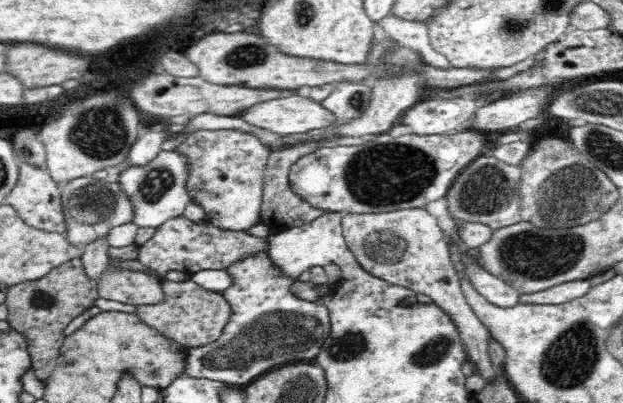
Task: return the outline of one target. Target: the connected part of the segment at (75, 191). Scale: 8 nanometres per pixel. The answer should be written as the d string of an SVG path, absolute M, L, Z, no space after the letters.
M89 180L79 184L68 182L61 188L61 191L64 203L64 235L67 241L73 245L87 245L96 239L106 237L113 227L133 221L135 208L133 208L129 196L125 194L125 189L122 188L119 181Z

